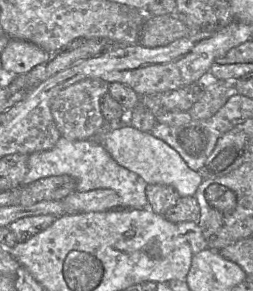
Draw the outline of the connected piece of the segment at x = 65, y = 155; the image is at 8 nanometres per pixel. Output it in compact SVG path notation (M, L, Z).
M61 136L52 149L35 152L29 156L28 172L22 185L60 175L73 177L76 180L76 191L78 192L105 188L116 191L121 199L122 209L142 210L148 207L146 192L148 184L138 174L118 164L99 141L71 141Z

